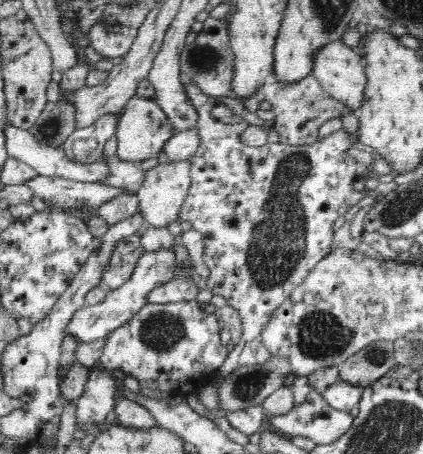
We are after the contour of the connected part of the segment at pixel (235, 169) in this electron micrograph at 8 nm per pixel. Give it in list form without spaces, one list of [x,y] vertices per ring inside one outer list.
[[[184,84],[183,87],[198,114],[196,128],[201,142],[190,159],[191,183],[179,217],[202,234],[205,248],[203,260],[210,269],[206,288],[213,295],[209,302],[214,303],[216,309],[230,304],[238,310],[242,322],[242,338],[219,367],[216,380],[210,381],[198,392],[198,399],[206,409],[218,411],[220,381],[240,367],[264,363],[271,356],[261,338],[261,331],[270,321],[270,316],[308,277],[314,266],[331,252],[334,221],[370,192],[356,191],[352,186],[357,177],[358,164],[346,151],[352,147],[354,140],[358,140],[358,135],[353,136],[340,129],[327,137],[316,139],[310,145],[266,142],[260,147],[250,147],[239,138],[248,125],[242,116],[233,113],[220,100],[204,94],[196,84]]]

